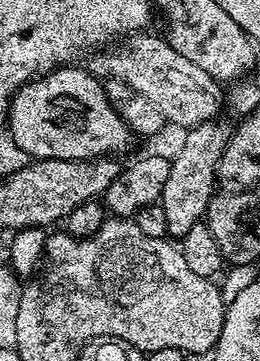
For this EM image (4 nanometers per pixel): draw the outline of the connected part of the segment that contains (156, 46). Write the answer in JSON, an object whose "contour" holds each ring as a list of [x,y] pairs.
{"contour":[[[144,31],[121,40],[124,42],[120,49],[113,53],[97,52],[93,56],[97,57],[92,62],[87,62],[88,72],[101,79],[126,83],[126,87],[138,91],[142,99],[154,103],[169,126],[181,125],[181,130],[187,131],[213,120],[220,105],[222,109],[221,86],[213,77],[206,75],[206,71],[202,71],[198,63],[190,63],[190,59],[178,55],[178,51],[174,51],[174,47],[170,47],[163,36],[151,37],[150,34],[151,32]]]}

